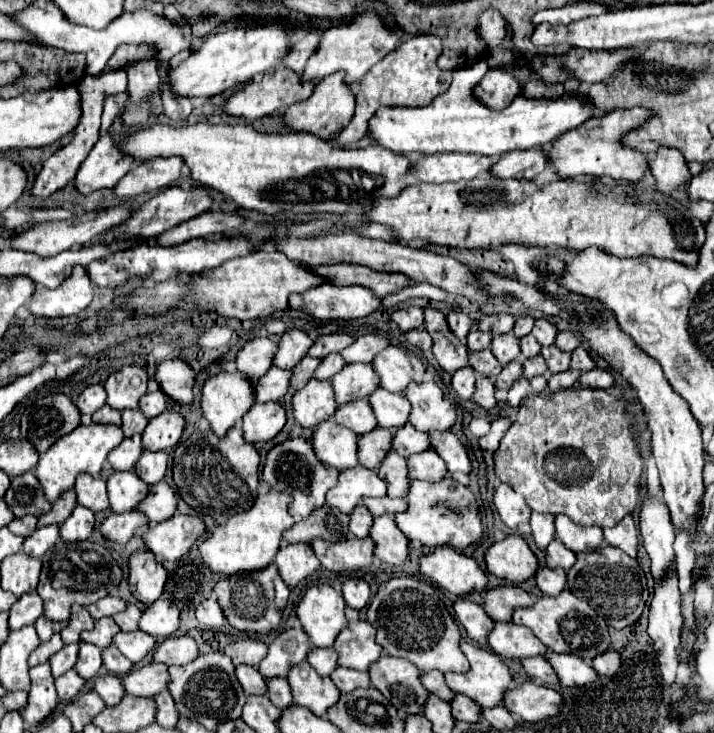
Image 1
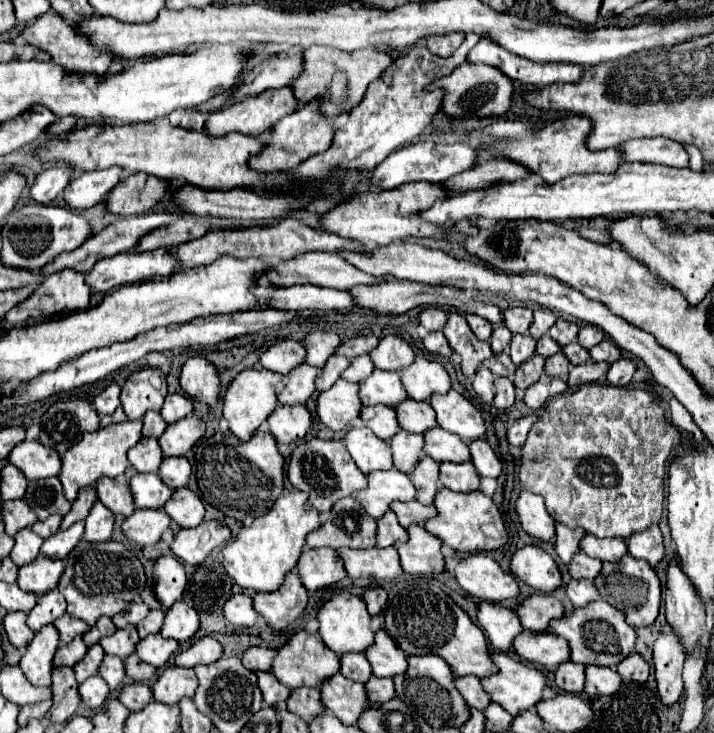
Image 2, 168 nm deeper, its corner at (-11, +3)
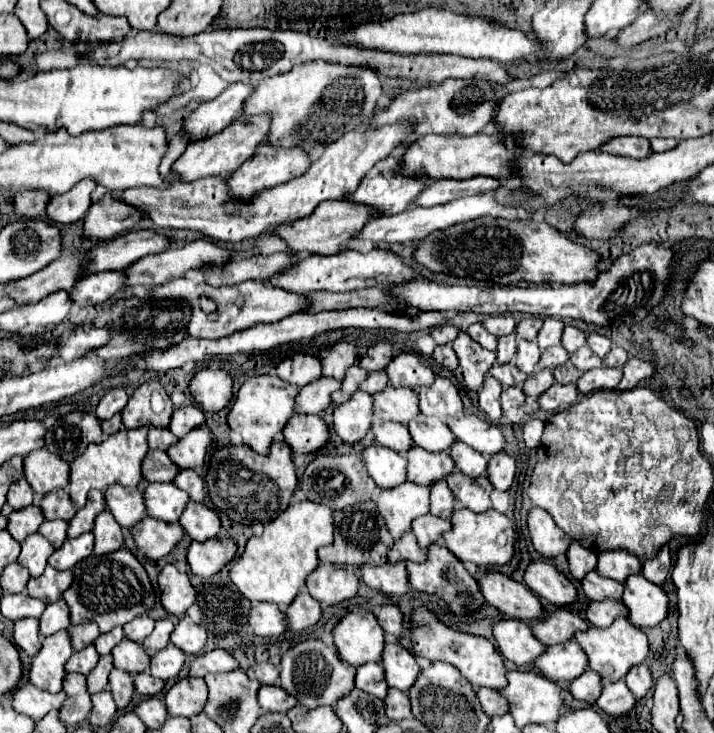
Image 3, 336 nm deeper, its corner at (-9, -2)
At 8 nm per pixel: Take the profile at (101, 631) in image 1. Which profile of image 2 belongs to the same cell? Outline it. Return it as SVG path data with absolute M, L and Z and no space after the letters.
M125 627L125 629L117 629L109 637L103 637L99 643L107 655L117 655L121 659L127 659L135 651L135 645L139 643L139 635L135 627Z

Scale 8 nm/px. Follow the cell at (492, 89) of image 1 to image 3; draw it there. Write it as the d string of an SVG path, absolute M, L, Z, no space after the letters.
M443 80L441 84L429 84L413 90L405 90L391 102L389 110L383 110L373 118L373 124L393 124L399 118L417 118L417 134L477 134L481 132L497 114L499 100L495 98L495 88L487 80Z

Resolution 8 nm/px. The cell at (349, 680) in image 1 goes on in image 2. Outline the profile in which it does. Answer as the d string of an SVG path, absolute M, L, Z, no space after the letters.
M371 675L371 679L365 683L365 691L373 703L385 703L387 699L395 697L393 679L379 679Z

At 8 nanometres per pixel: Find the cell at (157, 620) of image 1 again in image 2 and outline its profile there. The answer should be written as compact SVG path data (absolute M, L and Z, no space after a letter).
M177 601L165 617L165 625L161 629L161 635L165 639L175 639L175 641L189 641L195 637L199 631L199 615L193 607L189 607L185 601Z

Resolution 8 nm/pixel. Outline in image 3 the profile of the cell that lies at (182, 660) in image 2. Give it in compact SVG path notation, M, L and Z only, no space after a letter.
M215 648L211 652L205 652L193 658L189 666L189 676L205 676L209 672L231 672L235 668L239 668L237 660L229 652Z

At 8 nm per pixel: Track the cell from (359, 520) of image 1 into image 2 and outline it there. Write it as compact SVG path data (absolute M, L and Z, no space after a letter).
M387 511L381 519L379 519L379 527L377 527L377 545L379 547L391 547L397 541L405 543L407 541L407 531L399 525L397 517L393 511Z

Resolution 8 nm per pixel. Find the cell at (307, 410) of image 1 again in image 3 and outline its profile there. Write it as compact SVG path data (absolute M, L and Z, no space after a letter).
M353 392L351 400L335 406L333 410L333 430L335 434L349 444L357 444L369 432L373 424L371 412L373 398L367 392Z

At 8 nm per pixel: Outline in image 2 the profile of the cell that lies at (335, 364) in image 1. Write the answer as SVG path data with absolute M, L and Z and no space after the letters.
M359 355L351 361L351 367L343 371L343 379L351 381L351 383L361 383L363 379L367 379L371 375L371 371L375 369L375 365L371 363L369 355Z

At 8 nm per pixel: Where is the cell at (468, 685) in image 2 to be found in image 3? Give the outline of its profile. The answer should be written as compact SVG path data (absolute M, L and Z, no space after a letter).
M477 688L477 698L481 702L481 708L487 716L495 716L495 714L501 714L501 712L507 712L507 704L505 704L505 698L497 692L497 690L491 690L491 688Z

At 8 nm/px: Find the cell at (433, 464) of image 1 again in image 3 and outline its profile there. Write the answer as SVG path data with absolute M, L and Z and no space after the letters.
M453 470L445 480L447 480L451 492L455 494L455 500L459 506L469 508L473 512L485 512L491 508L489 494L491 494L493 486L485 476L469 478L469 476L461 474L459 470Z

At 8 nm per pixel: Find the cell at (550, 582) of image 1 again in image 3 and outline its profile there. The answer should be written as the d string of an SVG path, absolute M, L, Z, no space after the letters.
M601 600L601 602L587 602L585 616L589 624L595 626L609 626L617 616L625 616L625 606L619 600Z

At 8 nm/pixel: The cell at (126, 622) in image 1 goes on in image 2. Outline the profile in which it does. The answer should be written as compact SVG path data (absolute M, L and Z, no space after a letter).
M151 609L147 619L141 621L137 625L137 631L139 631L139 637L145 639L145 635L151 635L151 633L159 633L161 627L163 627L163 619L165 619L165 611L163 609Z

